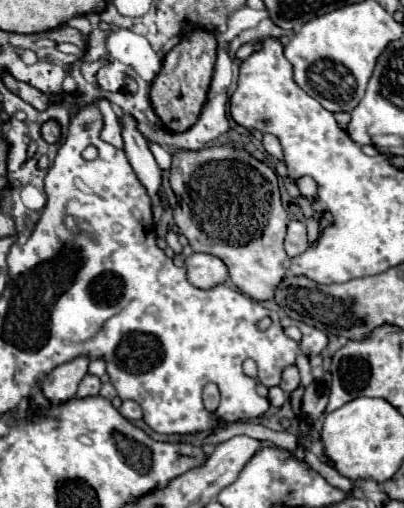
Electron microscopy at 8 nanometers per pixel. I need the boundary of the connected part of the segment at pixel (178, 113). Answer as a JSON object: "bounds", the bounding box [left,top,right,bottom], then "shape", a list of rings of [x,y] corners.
{"bounds":[151,28,217,132],"shape":[[[193,28],[189,38],[181,38],[163,58],[161,70],[151,84],[151,100],[157,116],[163,120],[165,128],[173,132],[183,132],[191,128],[207,100],[213,66],[217,56],[217,38],[205,28]]]}

